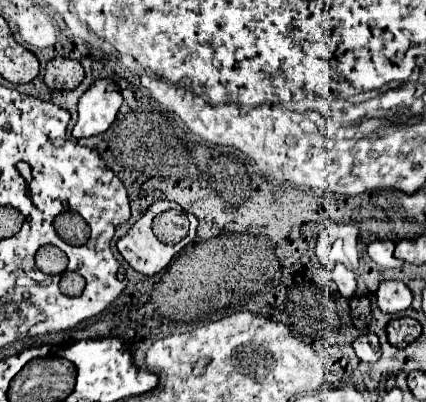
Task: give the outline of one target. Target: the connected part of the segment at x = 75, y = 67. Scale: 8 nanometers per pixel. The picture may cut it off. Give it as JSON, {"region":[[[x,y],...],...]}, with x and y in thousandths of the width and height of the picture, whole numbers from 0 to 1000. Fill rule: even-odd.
{"region":[[[131,139],[113,154],[103,209],[122,224],[169,224],[202,194],[202,179],[183,149]]]}

